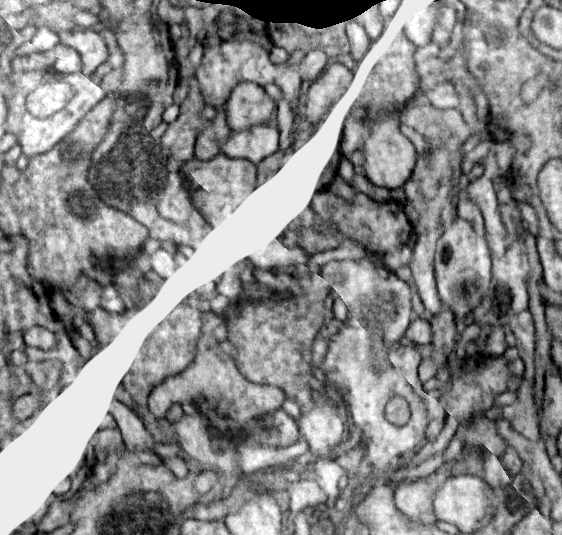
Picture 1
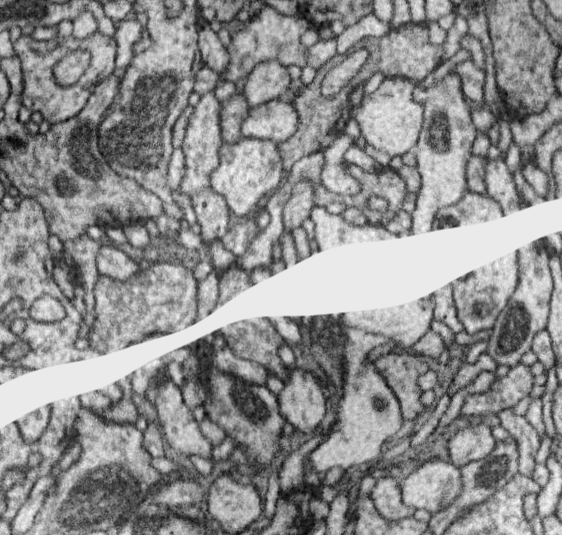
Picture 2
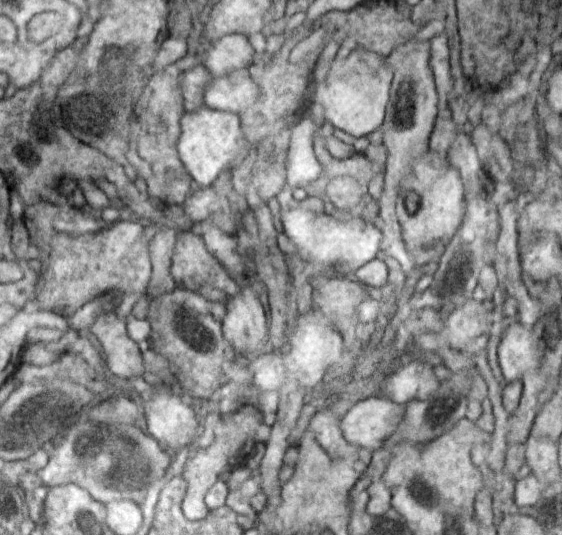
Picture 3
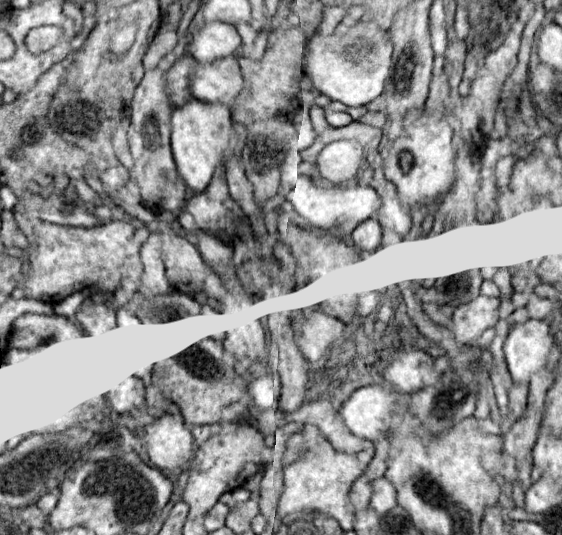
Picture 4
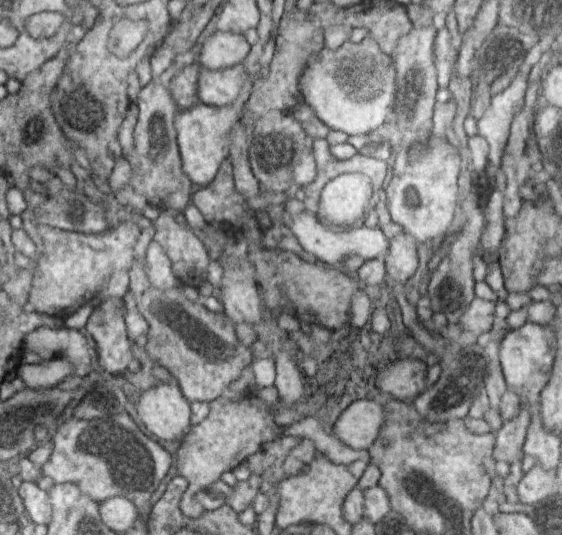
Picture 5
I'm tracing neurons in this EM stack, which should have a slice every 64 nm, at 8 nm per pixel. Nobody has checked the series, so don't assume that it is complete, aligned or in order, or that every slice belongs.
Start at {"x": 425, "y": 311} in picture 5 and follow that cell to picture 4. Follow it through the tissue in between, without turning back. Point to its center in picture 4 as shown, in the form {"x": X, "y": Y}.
{"x": 429, "y": 296}

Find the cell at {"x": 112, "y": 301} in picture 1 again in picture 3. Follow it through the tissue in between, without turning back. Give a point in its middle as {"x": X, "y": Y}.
{"x": 69, "y": 219}

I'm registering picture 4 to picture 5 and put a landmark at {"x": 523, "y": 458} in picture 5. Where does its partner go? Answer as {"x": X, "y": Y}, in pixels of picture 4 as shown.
{"x": 532, "y": 464}

